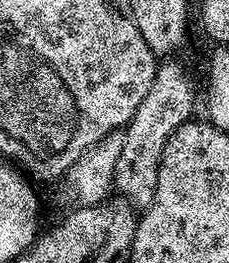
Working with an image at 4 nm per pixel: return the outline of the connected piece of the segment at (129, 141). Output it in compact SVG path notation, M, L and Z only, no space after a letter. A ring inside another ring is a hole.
M177 59L162 60L157 66L151 89L123 130L123 151L119 151L113 180L113 188L120 200L128 201L137 211L148 209L155 195L163 147L167 147L167 139L173 132L193 116L193 81L188 71Z

